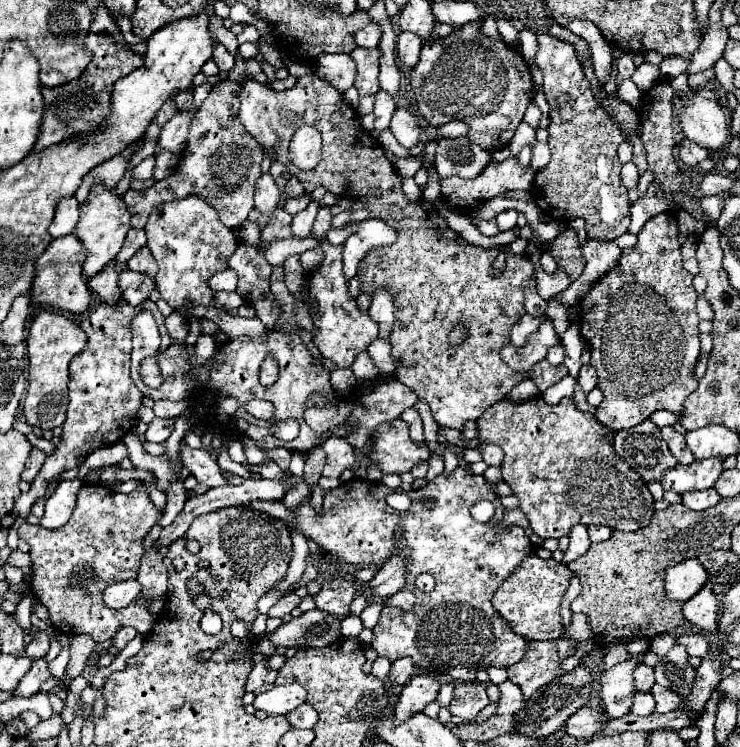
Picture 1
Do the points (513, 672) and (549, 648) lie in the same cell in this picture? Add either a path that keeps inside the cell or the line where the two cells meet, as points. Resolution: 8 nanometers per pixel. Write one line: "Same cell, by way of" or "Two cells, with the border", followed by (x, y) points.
Same cell, by way of (541, 664)

